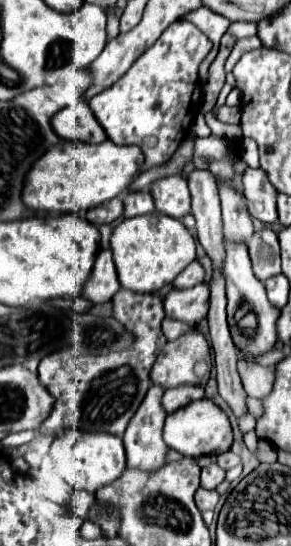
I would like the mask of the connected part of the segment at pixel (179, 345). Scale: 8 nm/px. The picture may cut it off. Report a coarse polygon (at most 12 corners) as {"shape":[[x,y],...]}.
{"shape":[[197,329],[167,341],[151,381],[171,389],[205,385],[195,363],[211,359]]}

